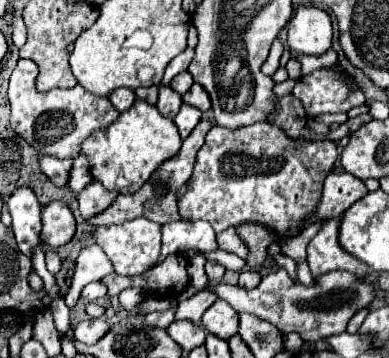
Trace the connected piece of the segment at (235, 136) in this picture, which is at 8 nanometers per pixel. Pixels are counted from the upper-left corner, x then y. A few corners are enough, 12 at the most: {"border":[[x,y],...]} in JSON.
{"border":[[214,124],[178,200],[216,234],[308,228],[334,142]]}

